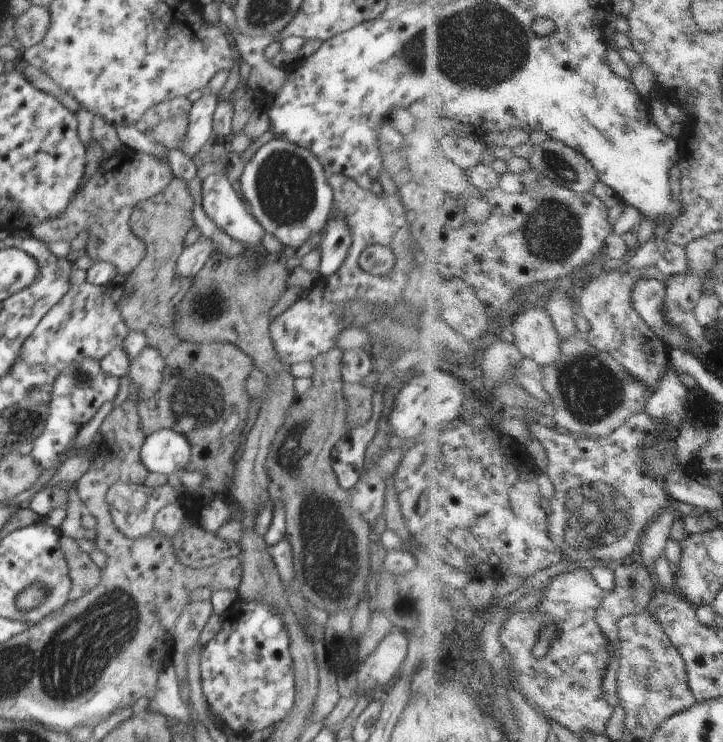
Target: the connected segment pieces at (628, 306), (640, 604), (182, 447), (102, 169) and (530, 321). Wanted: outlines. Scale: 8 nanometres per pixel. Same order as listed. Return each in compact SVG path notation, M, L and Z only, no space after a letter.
M653 236L627 264L608 274L604 272L579 290L578 308L592 324L588 340L626 365L634 376L646 381L653 392L660 388L662 377L670 366L671 346L637 311L633 303L633 290L641 278L658 279L667 284L672 275L683 275L686 271L689 271L687 248L676 244L670 237Z
M621 565L615 569L615 575L617 578L616 590L608 593L604 599L602 606L599 608L597 619L605 635L611 640L613 648L613 657L611 658L611 663L605 676L603 691L605 691L607 701L614 708L618 708L618 706L622 706L621 698L619 697L619 672L623 657L623 644L618 624L626 615L641 613L647 610L647 606L654 596L654 581L652 573L644 565Z
M174 428L157 429L146 434L140 451L142 464L149 472L172 474L189 470L192 449L189 439Z
M121 146L110 156L102 158L96 173L61 216L29 230L34 238L44 244L56 241L70 242L82 230L88 230L85 246L87 255L94 262L112 264L118 274L130 274L143 259L145 244L131 231L129 220L135 206L162 192L174 178L172 166L149 153L134 151Z
M547 306L525 307L517 315L515 322L511 325L517 336L516 344L524 354L538 362L542 366L554 364L562 354L563 335L558 330L555 320Z

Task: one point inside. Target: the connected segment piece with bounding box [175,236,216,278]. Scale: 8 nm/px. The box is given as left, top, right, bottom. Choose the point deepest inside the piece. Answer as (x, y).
(192, 259)

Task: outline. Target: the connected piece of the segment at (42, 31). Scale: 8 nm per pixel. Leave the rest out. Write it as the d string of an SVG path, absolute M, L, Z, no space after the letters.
M33 5L20 15L15 24L15 37L21 42L23 50L41 43L47 35L51 23L51 12L46 6Z

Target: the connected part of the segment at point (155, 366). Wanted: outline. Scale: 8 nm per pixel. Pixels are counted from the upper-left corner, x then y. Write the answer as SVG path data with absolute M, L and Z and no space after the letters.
M147 344L144 350L129 362L126 374L130 378L127 400L136 403L136 406L144 401L150 400L155 395L154 392L163 383L164 368L166 368L166 360L161 355L161 352L156 347Z

